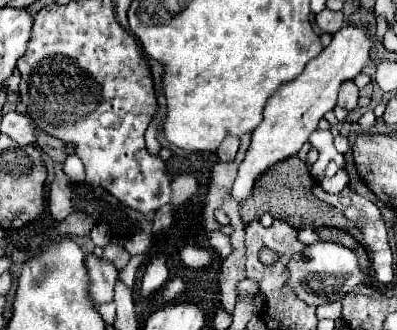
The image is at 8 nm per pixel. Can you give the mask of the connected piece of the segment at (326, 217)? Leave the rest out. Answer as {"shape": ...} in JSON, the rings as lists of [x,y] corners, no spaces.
{"shape":[[[298,156],[286,158],[286,160],[278,162],[278,164],[274,164],[270,170],[266,170],[258,178],[258,182],[254,186],[254,196],[250,200],[242,202],[242,206],[240,206],[242,220],[248,224],[252,220],[260,220],[262,214],[272,214],[272,218],[286,220],[292,228],[316,230],[320,226],[334,226],[334,228],[346,230],[362,244],[363,234],[361,230],[356,228],[354,224],[350,224],[340,210],[332,208],[324,200],[318,200],[318,196],[314,196],[312,188],[314,188],[314,178],[310,176],[308,166]]]}

